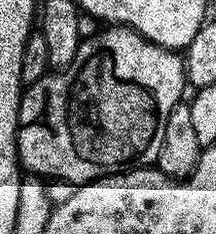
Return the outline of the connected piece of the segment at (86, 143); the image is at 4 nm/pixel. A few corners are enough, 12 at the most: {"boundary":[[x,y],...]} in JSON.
{"boundary":[[86,36],[22,92],[17,160],[70,186],[152,166],[180,52]]}

